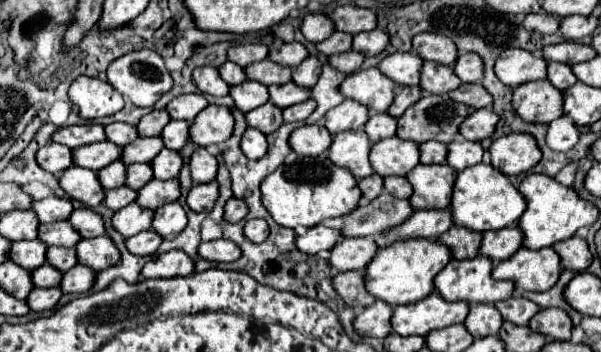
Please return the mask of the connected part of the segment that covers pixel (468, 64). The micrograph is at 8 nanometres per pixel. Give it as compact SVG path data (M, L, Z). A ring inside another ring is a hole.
M462 53L454 65L454 73L464 83L480 83L482 81L482 57L478 57L478 53Z

